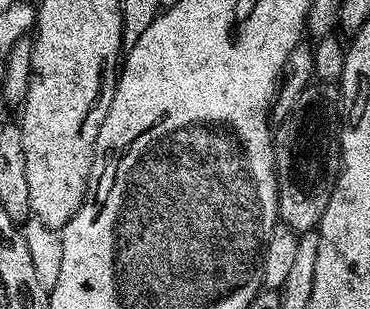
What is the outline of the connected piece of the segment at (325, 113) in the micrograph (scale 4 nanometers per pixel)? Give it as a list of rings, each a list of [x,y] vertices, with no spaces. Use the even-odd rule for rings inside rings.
[[[328,83],[302,90],[295,106],[273,132],[273,162],[277,174],[277,215],[280,223],[298,234],[312,232],[331,202],[337,173],[341,169],[341,141],[337,92]]]

